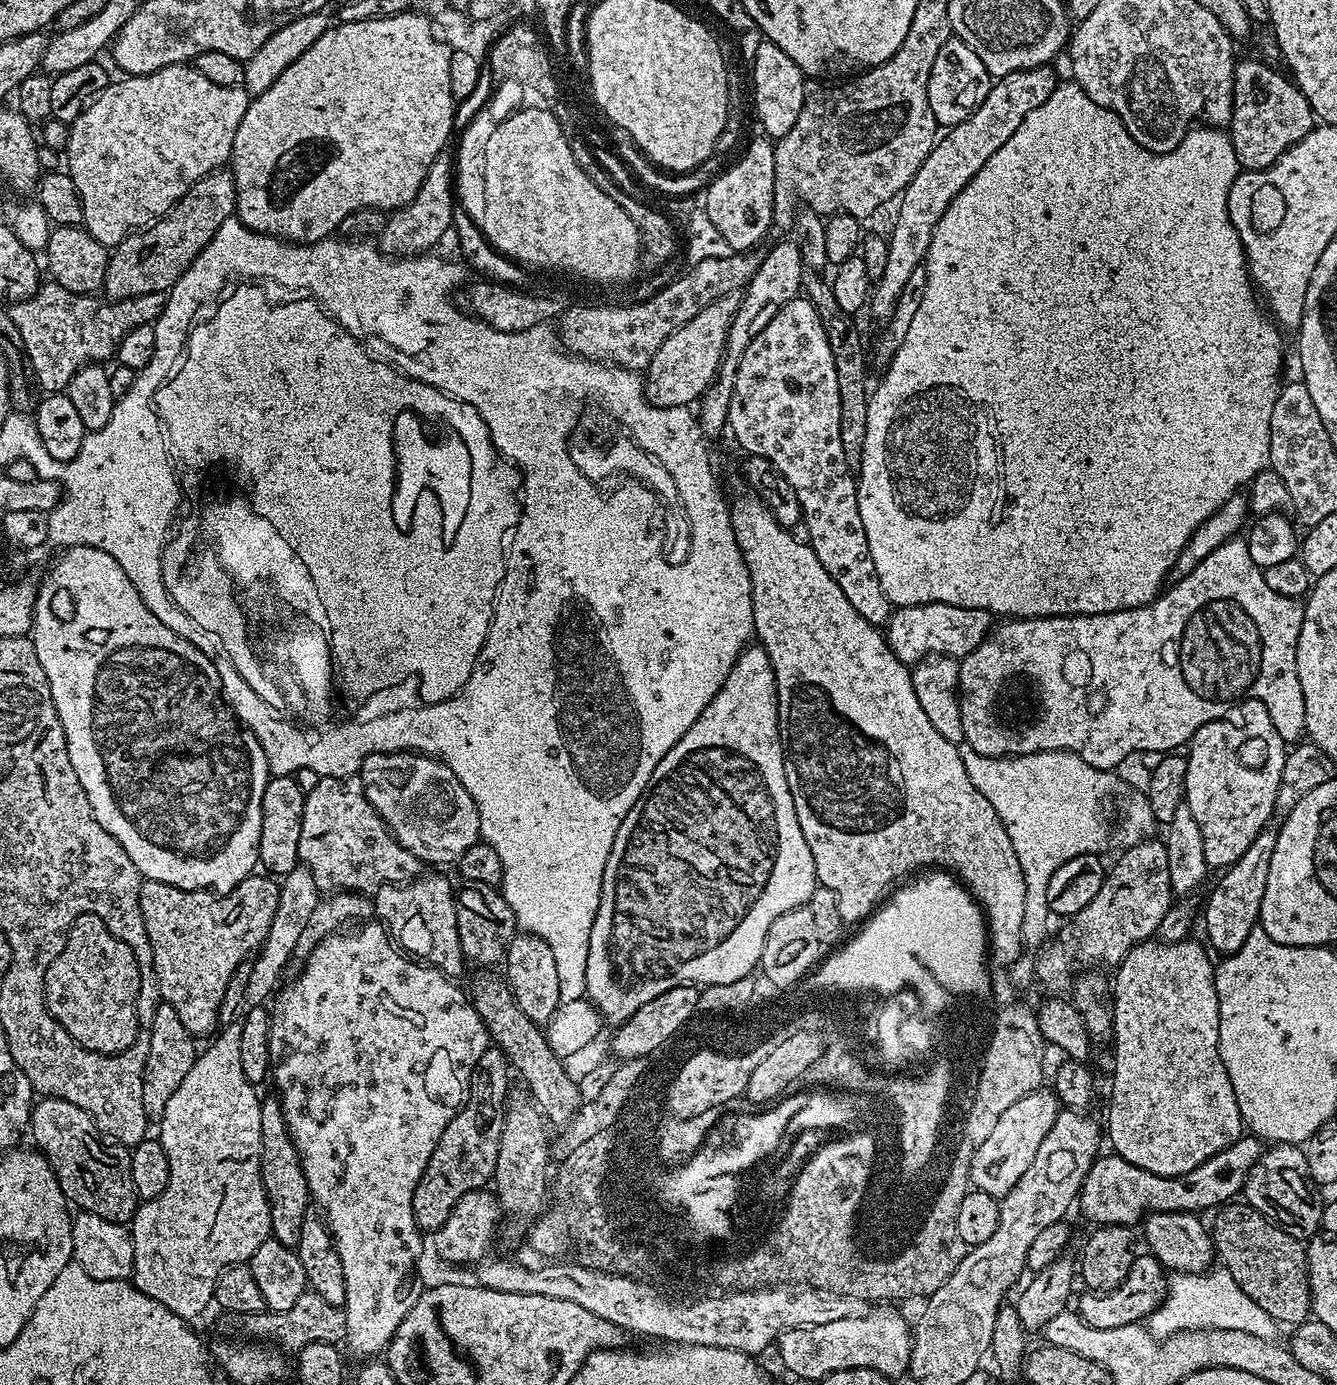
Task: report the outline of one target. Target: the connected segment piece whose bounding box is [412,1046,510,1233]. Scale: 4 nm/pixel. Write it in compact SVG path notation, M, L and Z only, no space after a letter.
M489 1046L482 1058L476 1060L468 1083L468 1098L450 1126L442 1130L442 1138L414 1190L414 1218L416 1225L425 1233L435 1233L441 1229L463 1195L468 1191L483 1189L495 1177L504 1110L510 1096L508 1072L510 1073L510 1061L495 1046Z

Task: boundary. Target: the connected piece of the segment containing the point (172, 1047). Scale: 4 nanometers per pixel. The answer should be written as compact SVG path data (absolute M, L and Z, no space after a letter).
M163 1002L156 1005L152 1023L147 1031L150 1034L150 1054L146 1058L144 1067L142 1106L149 1118L159 1118L166 1110L166 1102L170 1102L174 1090L178 1090L182 1078L190 1074L190 1066L194 1066L198 1047L196 1048L197 1041L190 1034L190 1030L182 1026L182 1021L178 1019L174 1006Z

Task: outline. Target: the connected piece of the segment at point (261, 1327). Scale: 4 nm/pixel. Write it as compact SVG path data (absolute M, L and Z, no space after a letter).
M306 1291L290 1310L281 1312L262 1311L246 1314L242 1318L245 1337L256 1342L267 1342L272 1346L279 1346L285 1353L295 1354L300 1349L310 1346L314 1342L326 1342L339 1345L346 1334L346 1314L343 1307L338 1304L326 1302L314 1291Z

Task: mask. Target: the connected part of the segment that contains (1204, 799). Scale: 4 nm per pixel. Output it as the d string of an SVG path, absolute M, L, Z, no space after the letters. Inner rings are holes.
M1242 700L1231 707L1225 716L1214 722L1206 722L1192 735L1190 747L1187 749L1188 765L1186 766L1186 782L1184 783L1184 799L1198 821L1204 839L1206 862L1209 869L1224 870L1233 864L1254 842L1254 838L1274 816L1278 782L1282 778L1282 766L1286 755L1284 739L1274 730L1274 722L1262 706L1260 700ZM1242 796L1246 802L1242 804Z

